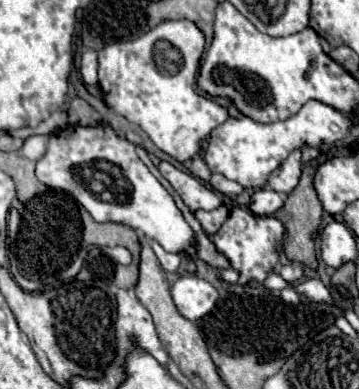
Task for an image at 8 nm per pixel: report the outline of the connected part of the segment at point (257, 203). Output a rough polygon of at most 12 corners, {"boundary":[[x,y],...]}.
{"boundary":[[272,189],[252,195],[250,211],[274,215],[284,205],[282,195]]}

